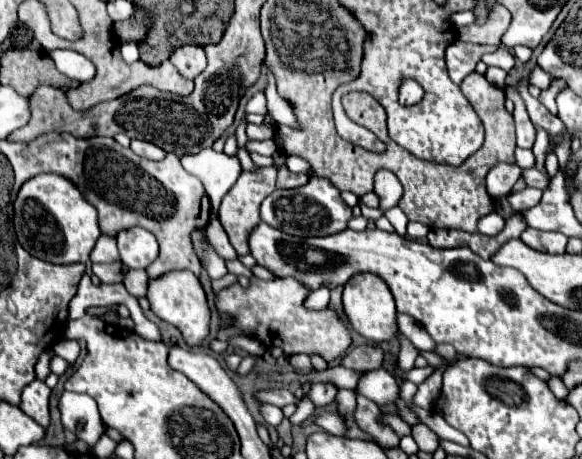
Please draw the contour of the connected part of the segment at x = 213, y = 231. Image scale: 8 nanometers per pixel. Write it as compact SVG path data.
M211 217L211 219L209 219L209 225L207 225L205 231L207 231L209 243L215 247L215 251L217 251L219 257L223 257L225 261L237 257L237 253L235 253L235 249L231 247L231 243L229 243L225 231L223 231L223 225L219 223L217 217Z

